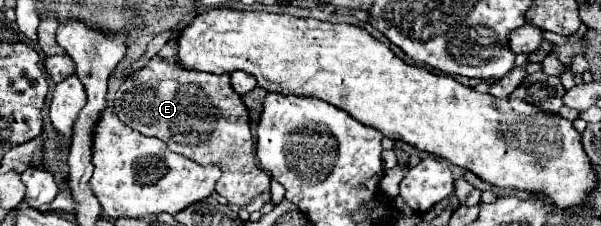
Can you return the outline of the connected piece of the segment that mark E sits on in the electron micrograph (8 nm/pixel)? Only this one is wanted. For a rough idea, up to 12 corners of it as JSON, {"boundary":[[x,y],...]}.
{"boundary":[[155,55],[115,115],[223,175],[239,207],[267,193],[229,75]]}

